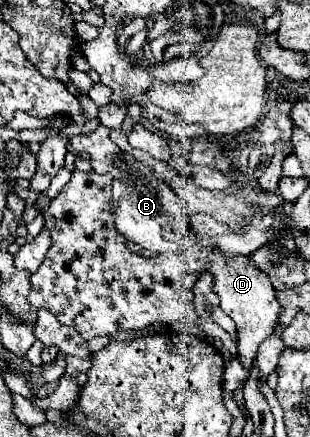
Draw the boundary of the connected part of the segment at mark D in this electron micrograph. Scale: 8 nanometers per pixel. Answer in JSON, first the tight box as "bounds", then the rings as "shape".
{"bounds":[210,246,282,368],"shape":[[[212,246],[210,274],[214,276],[212,288],[220,296],[220,308],[224,310],[224,314],[228,314],[234,320],[236,330],[238,330],[238,358],[240,358],[242,366],[248,368],[256,360],[256,350],[258,350],[260,342],[264,342],[264,338],[274,334],[276,318],[280,318],[282,306],[276,300],[276,292],[272,288],[268,274],[260,272],[252,264],[250,256],[242,256],[242,254],[224,256],[224,252],[220,252],[220,250],[216,250],[216,246]]]}

